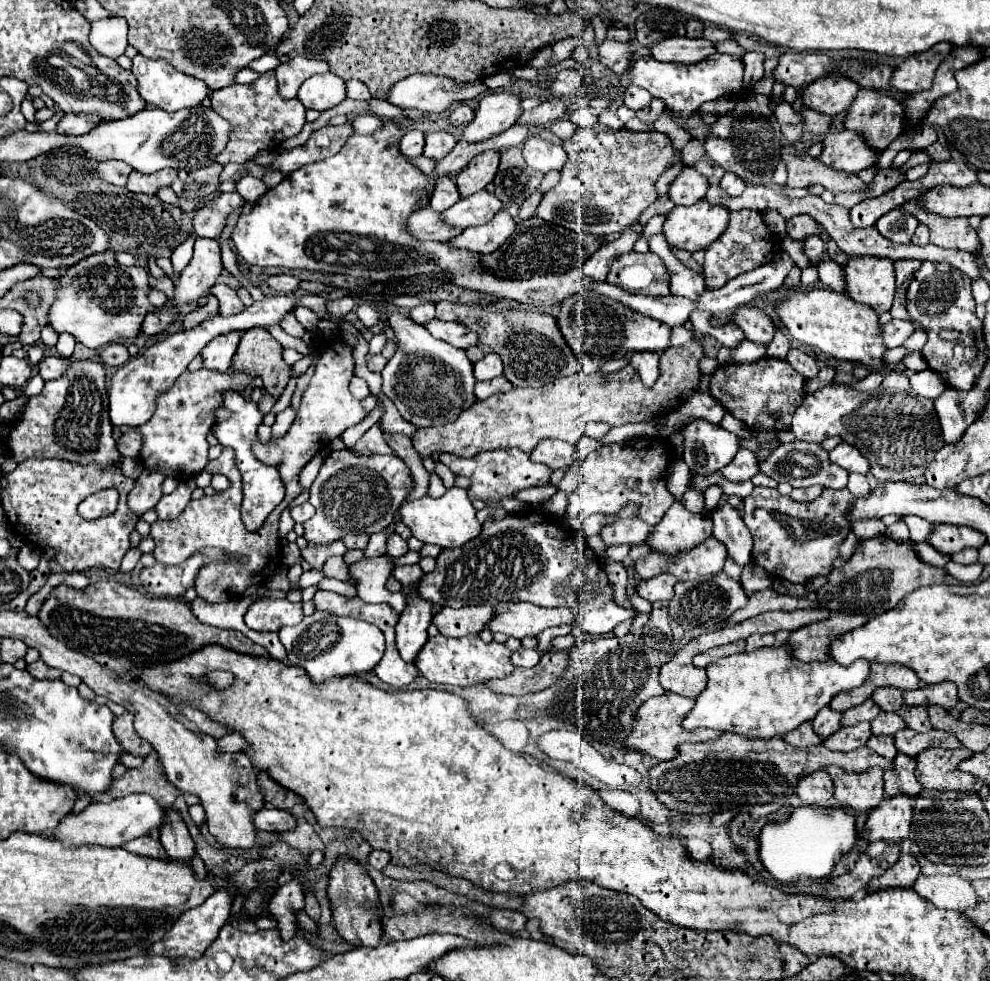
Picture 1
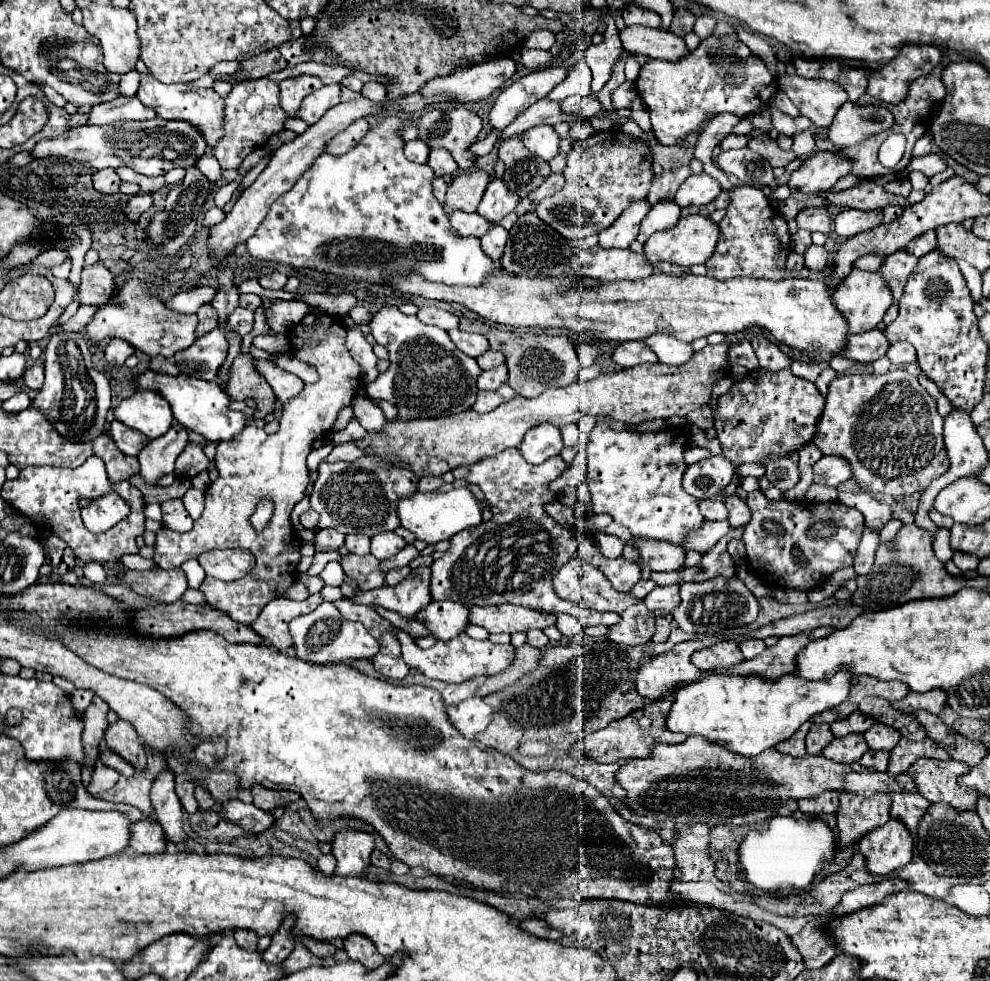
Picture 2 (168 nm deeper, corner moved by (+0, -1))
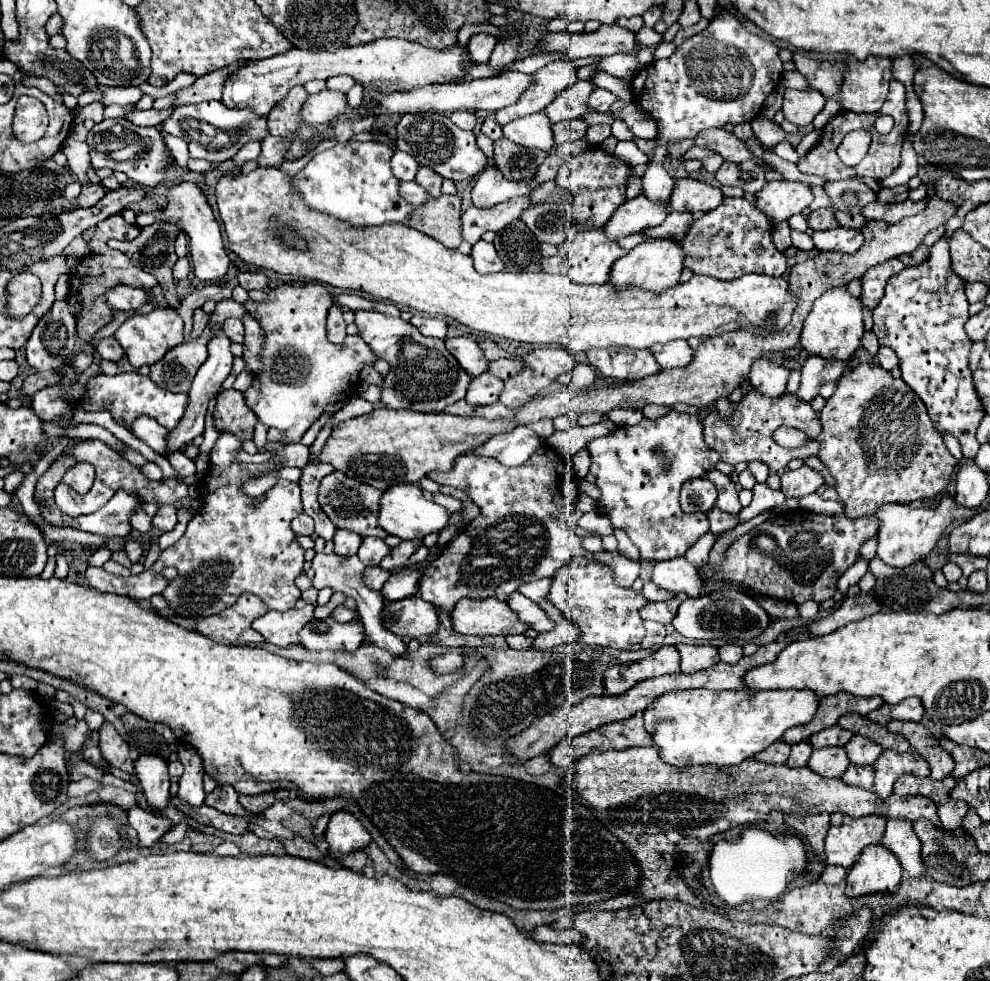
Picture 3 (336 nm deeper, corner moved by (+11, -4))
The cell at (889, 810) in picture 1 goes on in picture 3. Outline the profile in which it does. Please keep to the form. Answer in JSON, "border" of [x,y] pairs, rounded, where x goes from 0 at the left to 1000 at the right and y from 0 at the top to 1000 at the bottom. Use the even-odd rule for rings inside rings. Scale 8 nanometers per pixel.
{"border":[[[879,861],[871,870],[871,878],[859,886],[855,896],[855,912],[871,914],[881,910],[905,910],[911,896],[911,884],[903,878],[901,870],[895,870],[891,861]]]}

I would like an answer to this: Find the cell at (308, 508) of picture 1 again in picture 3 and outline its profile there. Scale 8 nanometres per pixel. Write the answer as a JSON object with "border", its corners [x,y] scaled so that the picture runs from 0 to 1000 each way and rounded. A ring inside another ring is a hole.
{"border":[[[305,523],[303,527],[299,527],[299,529],[295,531],[295,539],[297,539],[301,545],[315,545],[315,543],[317,543],[317,531],[315,531],[309,523]]]}

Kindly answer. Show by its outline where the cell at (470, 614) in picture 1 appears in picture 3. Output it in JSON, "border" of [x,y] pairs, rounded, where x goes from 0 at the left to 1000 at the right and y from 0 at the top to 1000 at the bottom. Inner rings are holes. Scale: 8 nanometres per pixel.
{"border":[[[418,607],[406,613],[388,613],[386,637],[406,651],[428,651],[440,645],[444,633],[440,619]]]}

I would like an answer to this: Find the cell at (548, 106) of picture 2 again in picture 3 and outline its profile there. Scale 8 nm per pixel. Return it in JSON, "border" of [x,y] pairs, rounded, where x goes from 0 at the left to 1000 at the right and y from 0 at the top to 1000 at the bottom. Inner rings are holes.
{"border":[[[582,83],[580,87],[576,87],[576,91],[568,93],[549,111],[549,115],[556,119],[558,125],[598,115],[598,109],[594,109],[594,99],[600,91],[602,91],[602,87],[598,83]]]}

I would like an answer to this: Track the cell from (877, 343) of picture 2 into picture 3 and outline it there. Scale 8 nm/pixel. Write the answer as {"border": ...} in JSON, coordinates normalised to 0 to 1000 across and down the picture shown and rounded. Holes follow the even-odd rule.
{"border":[[[824,364],[814,366],[812,374],[808,376],[810,388],[808,388],[808,397],[804,399],[804,405],[810,405],[810,409],[814,411],[818,411],[824,405],[824,399],[836,388],[834,382],[830,382],[832,372],[840,372],[840,368],[826,368]]]}

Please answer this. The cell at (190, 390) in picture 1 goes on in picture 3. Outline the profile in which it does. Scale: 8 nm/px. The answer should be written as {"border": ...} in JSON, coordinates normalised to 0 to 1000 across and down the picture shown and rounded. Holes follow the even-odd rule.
{"border":[[[178,460],[176,464],[170,466],[172,474],[178,478],[178,482],[182,486],[192,486],[192,484],[198,484],[198,472],[194,468],[190,468],[184,460]]]}

